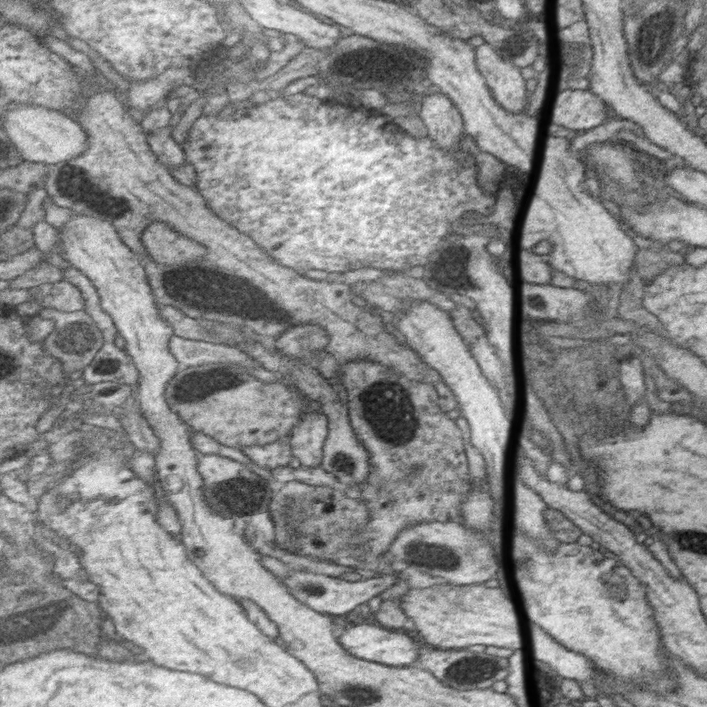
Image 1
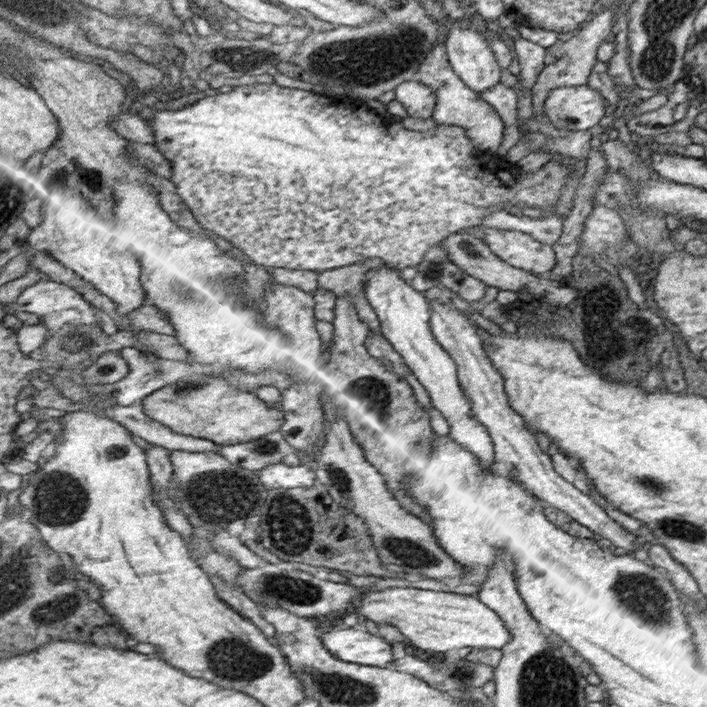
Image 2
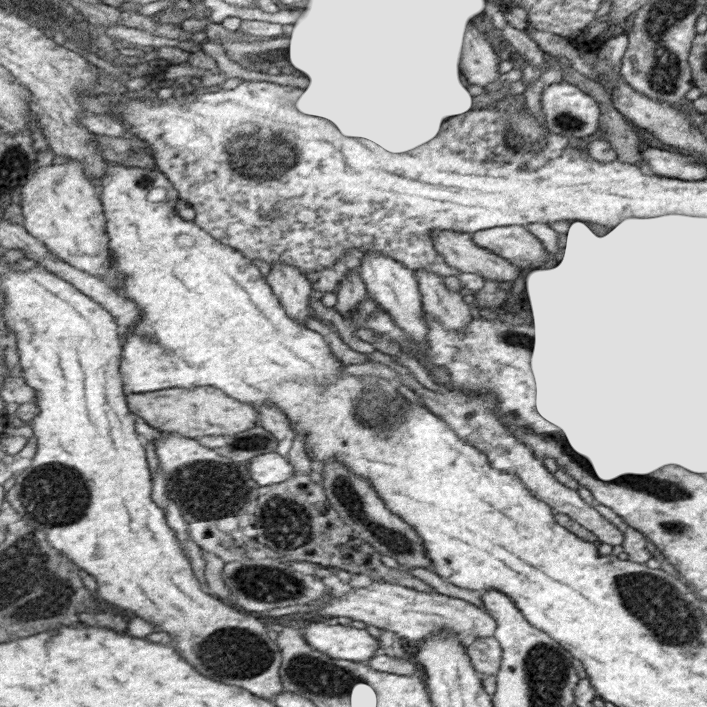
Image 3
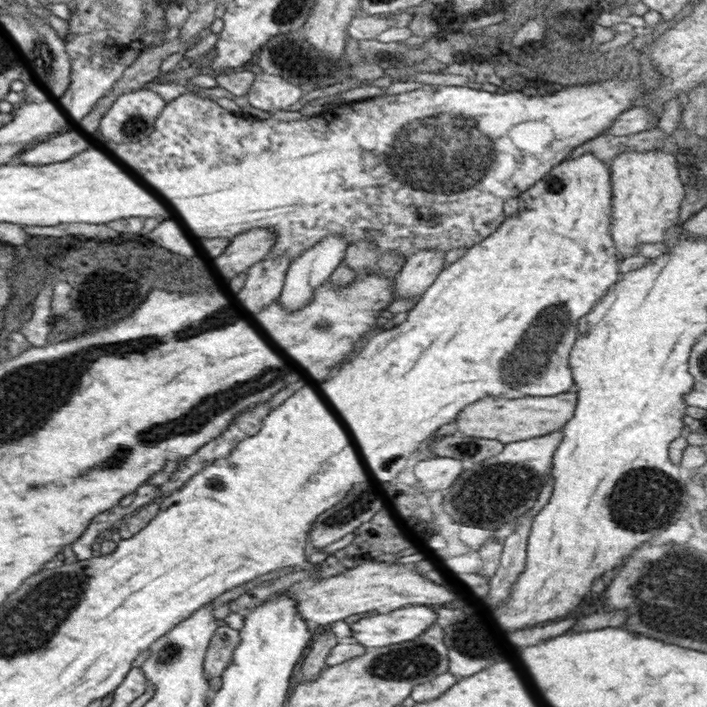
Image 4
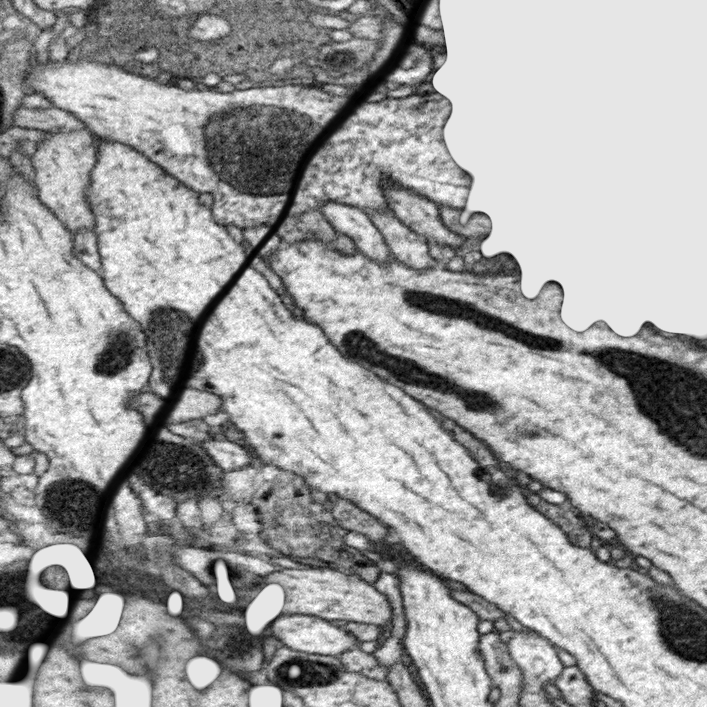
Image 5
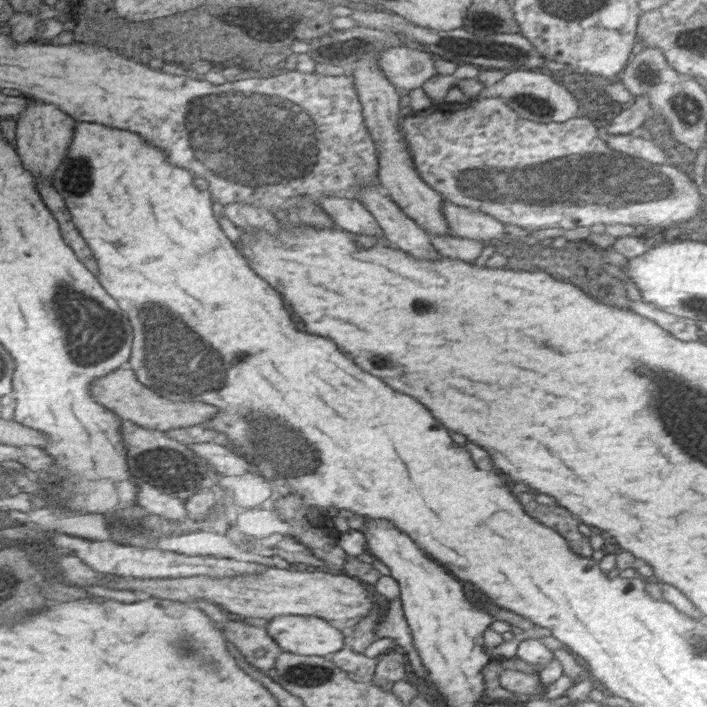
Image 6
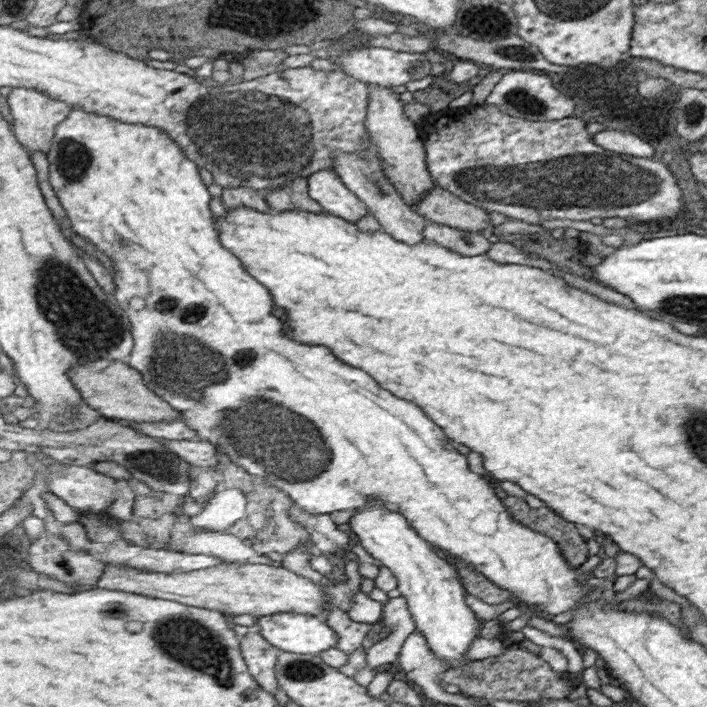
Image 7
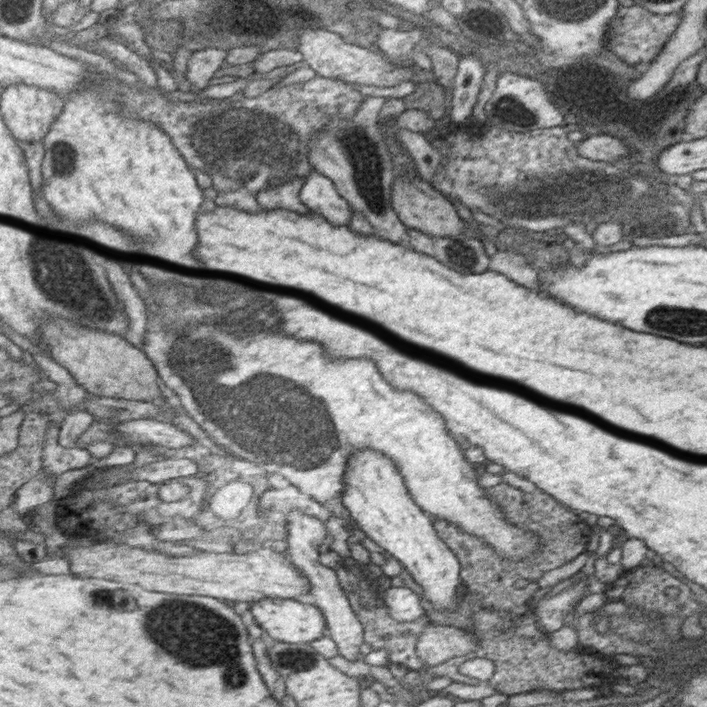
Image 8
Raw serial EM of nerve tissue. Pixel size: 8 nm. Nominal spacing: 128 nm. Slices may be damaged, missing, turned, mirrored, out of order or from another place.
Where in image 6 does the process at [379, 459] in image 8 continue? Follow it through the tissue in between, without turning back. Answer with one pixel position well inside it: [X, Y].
[448, 632]

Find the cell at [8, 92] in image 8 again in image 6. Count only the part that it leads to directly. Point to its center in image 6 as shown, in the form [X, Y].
[45, 135]

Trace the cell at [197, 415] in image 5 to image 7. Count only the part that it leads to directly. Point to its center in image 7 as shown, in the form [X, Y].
[116, 390]

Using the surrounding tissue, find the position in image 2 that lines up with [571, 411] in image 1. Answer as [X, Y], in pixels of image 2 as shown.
[580, 408]

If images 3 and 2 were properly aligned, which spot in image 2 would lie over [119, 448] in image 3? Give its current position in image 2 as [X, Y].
[124, 451]

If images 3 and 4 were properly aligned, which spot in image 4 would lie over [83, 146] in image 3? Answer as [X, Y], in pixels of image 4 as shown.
[618, 150]

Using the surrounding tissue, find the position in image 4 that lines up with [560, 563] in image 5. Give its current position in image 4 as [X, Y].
[149, 560]

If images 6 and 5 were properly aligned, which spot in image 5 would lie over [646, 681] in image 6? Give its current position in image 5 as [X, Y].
[642, 678]

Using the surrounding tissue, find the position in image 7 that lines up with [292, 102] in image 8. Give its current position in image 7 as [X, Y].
[296, 90]

